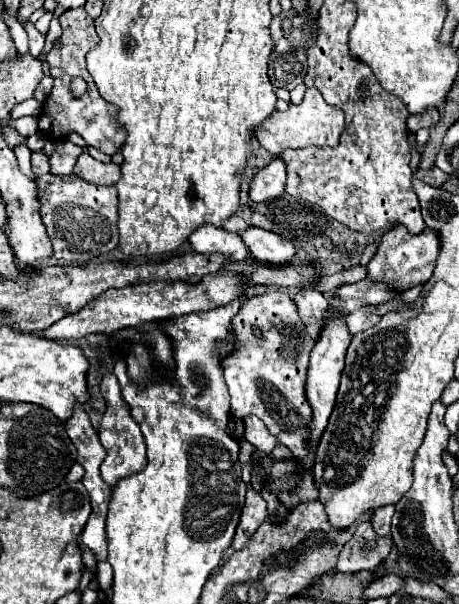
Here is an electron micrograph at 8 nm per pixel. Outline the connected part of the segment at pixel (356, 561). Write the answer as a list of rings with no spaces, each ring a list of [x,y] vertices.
[[[362,523],[352,539],[344,545],[338,557],[338,571],[342,573],[358,573],[358,571],[374,571],[382,565],[392,551],[392,539],[382,537],[374,531],[372,523]]]

